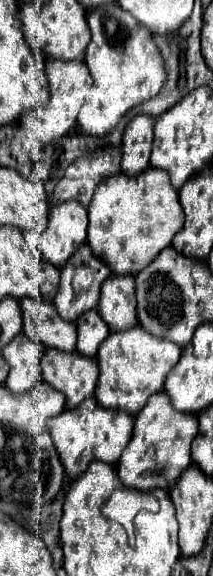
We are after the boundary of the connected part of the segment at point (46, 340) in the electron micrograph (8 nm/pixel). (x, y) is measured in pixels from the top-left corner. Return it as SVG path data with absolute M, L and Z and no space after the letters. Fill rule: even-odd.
M26 297L20 301L20 307L24 313L24 331L30 339L62 351L76 349L76 325L62 321L54 303Z

